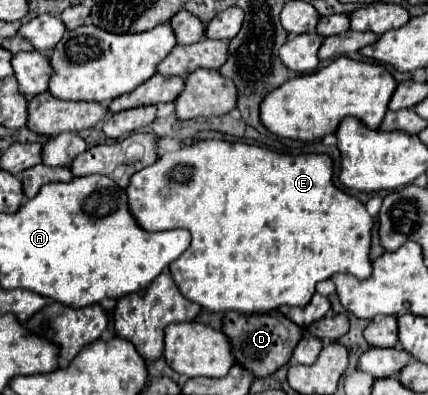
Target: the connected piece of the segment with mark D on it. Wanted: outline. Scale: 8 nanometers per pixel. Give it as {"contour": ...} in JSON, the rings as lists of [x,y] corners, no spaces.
{"contour":[[[228,312],[222,320],[222,332],[226,334],[236,364],[248,370],[254,378],[266,378],[274,374],[278,368],[286,366],[292,358],[292,350],[302,338],[302,328],[294,322],[286,320],[280,312],[272,314],[256,314],[256,316],[242,316],[238,312]]]}

